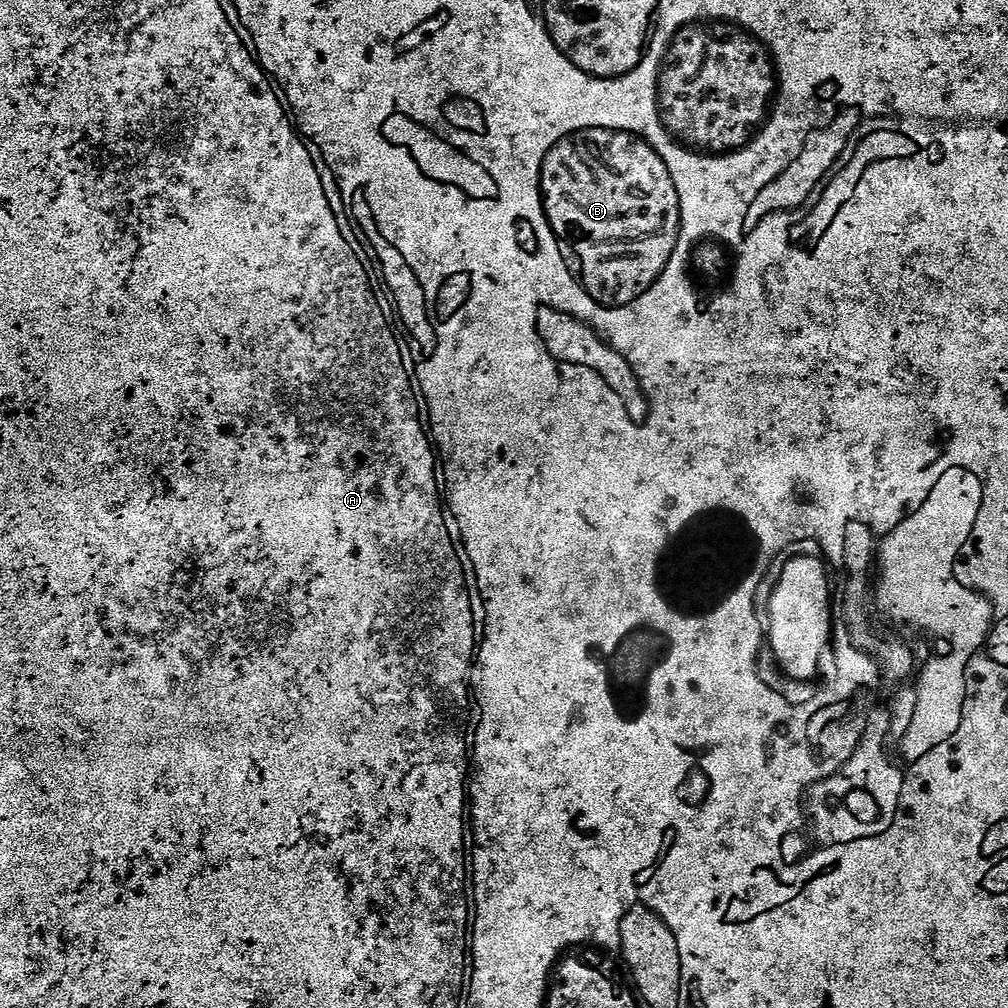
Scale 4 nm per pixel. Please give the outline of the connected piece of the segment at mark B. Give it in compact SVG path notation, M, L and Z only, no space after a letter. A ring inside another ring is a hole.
M583 128L582 130L570 130L570 134L566 134L566 138L559 140L557 144L550 150L546 150L546 154L542 154L542 162L539 163L539 169L537 171L537 185L538 185L538 199L540 199L541 215L543 217L544 224L548 229L548 234L553 235L552 244L555 244L555 253L559 255L559 260L566 270L570 271L570 278L573 279L576 284L576 288L580 289L580 292L584 292L585 296L588 296L590 300L595 302L598 300L604 300L604 302L625 302L631 300L636 296L640 289L647 287L651 283L652 276L655 275L656 271L660 271L663 267L664 260L670 260L670 256L674 252L675 244L678 242L679 230L680 230L680 199L678 194L674 190L674 178L670 178L670 170L666 170L666 162L662 162L662 158L658 158L658 154L650 145L641 140L640 137L630 134L629 132L623 132L622 130L610 130L609 128Z

